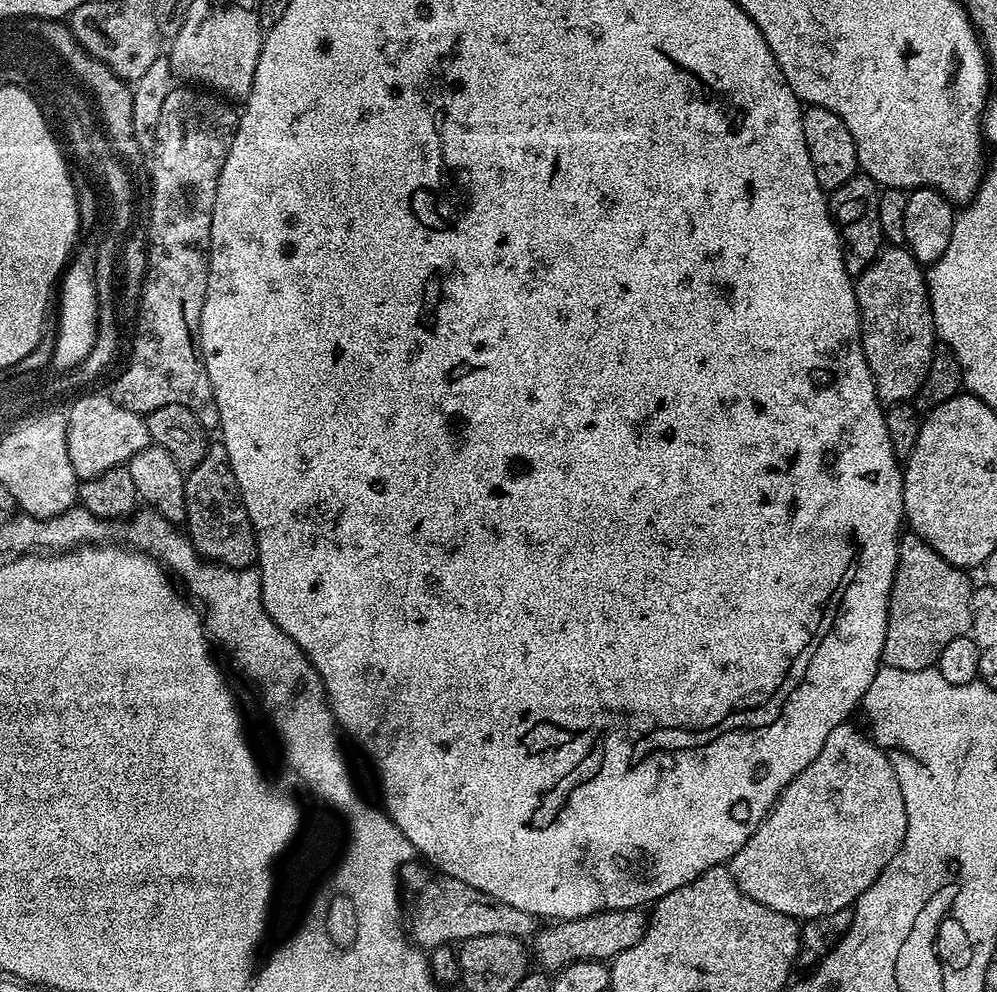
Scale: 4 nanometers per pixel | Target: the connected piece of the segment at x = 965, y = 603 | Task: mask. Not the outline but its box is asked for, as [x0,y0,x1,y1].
[880,534,974,670]

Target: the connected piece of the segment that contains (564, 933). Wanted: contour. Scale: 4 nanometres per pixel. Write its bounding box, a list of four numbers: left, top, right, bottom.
[530,908,646,970]

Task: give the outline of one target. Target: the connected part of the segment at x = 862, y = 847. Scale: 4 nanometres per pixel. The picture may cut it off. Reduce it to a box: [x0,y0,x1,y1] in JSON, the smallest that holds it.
[730,722,906,922]

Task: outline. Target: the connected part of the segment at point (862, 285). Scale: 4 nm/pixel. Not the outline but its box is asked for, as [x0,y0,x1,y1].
[854,246,938,406]

